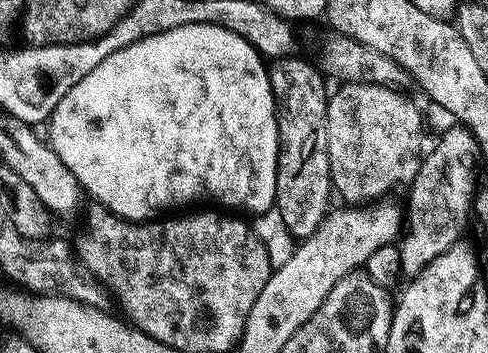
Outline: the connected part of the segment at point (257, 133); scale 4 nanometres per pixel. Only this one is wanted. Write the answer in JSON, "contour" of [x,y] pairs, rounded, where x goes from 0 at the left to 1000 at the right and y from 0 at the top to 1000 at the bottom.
{"contour":[[[375,68],[367,79],[350,79],[350,91],[326,91],[318,102],[301,102],[244,147],[236,147],[203,181],[203,193],[178,204],[129,283],[113,306],[96,348],[96,399],[109,425],[145,476],[154,510],[176,552],[191,558],[197,581],[213,584],[240,618],[258,618],[262,629],[303,632],[324,612],[363,601],[369,584],[395,572],[402,561],[422,561],[428,572],[447,572],[453,584],[471,584],[471,598],[500,601],[510,612],[545,606],[561,592],[568,569],[568,286],[559,280],[559,252],[547,195],[545,167],[512,119],[498,113],[482,91],[441,68]]]}

